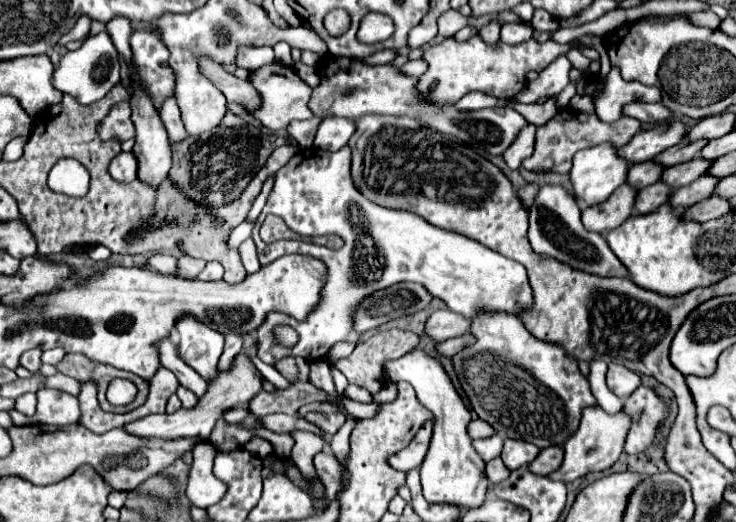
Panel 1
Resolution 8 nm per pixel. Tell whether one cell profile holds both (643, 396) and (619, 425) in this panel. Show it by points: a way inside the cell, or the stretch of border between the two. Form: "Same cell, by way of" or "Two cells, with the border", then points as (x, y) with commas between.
Two cells, with the border (624, 409), (626, 413), (630, 414), (630, 417), (632, 419), (632, 426), (629, 430), (629, 434), (627, 434), (627, 439), (625, 440), (624, 453)

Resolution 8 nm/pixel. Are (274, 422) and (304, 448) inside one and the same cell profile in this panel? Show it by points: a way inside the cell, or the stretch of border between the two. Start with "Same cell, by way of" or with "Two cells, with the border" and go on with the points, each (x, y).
Two cells, with the border (291, 434), (293, 432), (305, 431), (312, 432), (313, 434), (321, 436), (321, 438), (324, 439), (327, 438)

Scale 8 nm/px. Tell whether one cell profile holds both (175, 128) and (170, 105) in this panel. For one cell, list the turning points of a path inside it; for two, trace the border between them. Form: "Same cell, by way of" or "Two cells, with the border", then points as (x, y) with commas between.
Same cell, by way of (168, 118)

